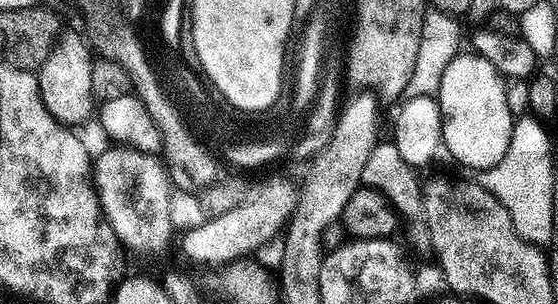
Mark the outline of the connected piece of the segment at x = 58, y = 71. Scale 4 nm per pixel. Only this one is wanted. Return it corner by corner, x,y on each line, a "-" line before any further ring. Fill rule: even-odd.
63,36
46,62
36,70
38,94
44,107
59,124
67,127
78,127
76,125
84,124
89,117
91,120
96,109
96,98
92,93
92,49
83,38
82,41
78,37

